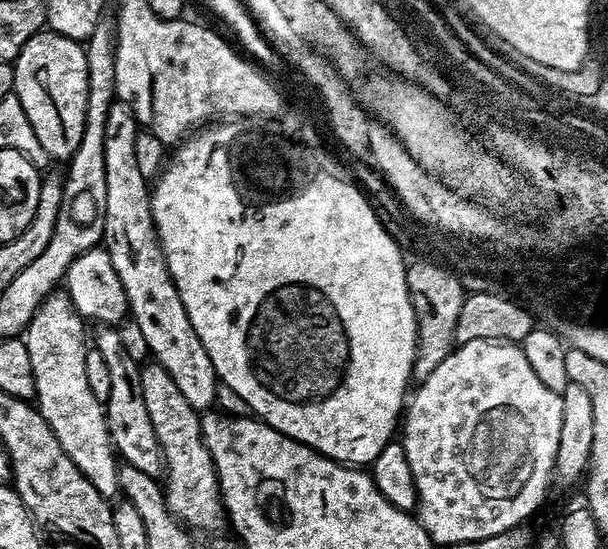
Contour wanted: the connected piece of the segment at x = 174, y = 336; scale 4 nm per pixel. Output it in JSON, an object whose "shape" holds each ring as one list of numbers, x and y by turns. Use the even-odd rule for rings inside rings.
{"shape":[[119,99,113,101,110,115,106,115,106,219,102,248,110,255,110,263,118,279,122,279,131,320,136,321,142,335,146,335,148,352,154,358,155,364,166,367,170,379,174,379,174,384,178,386,178,391,182,391,190,407,197,411,208,411,216,405,218,378,214,371,214,363,210,363,210,355,206,355,206,347,202,347,202,339,198,339,190,323,190,315,186,315,186,307,178,295,178,287,174,287,174,279,170,275,156,234,156,224,152,218,150,181,142,175,134,152,137,132,138,122,128,104]]}

